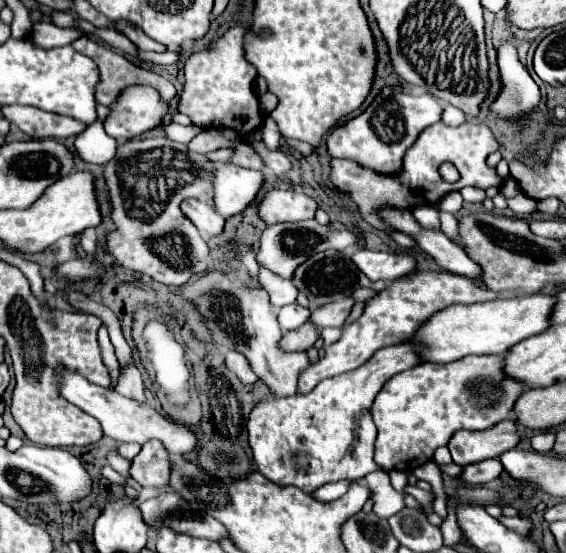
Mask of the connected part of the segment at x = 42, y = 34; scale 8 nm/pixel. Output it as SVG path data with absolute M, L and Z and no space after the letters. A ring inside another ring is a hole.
M40 22L40 24L34 24L32 28L32 36L34 36L34 42L42 48L54 48L54 46L69 45L70 42L87 35L88 33L81 32L80 29L68 29L58 28L50 22Z

